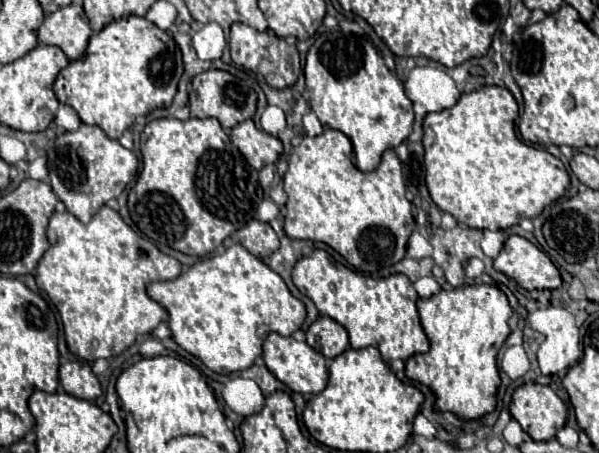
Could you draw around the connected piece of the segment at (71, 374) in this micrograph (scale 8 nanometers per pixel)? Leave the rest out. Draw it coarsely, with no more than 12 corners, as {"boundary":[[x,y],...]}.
{"boundary":[[85,360],[61,364],[59,382],[75,398],[93,402],[101,384]]}

